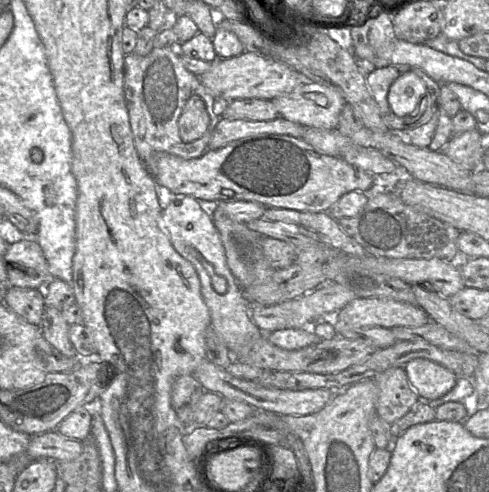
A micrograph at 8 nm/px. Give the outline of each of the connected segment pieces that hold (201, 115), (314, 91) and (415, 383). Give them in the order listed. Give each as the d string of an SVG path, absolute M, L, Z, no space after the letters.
M193 95L186 102L179 119L179 132L184 142L192 142L206 132L210 122L205 103L197 95Z
M304 81L291 93L271 100L280 117L321 129L338 127L346 103L338 91L314 81Z
M424 358L409 361L404 370L420 400L442 397L455 386L457 380L454 372Z

